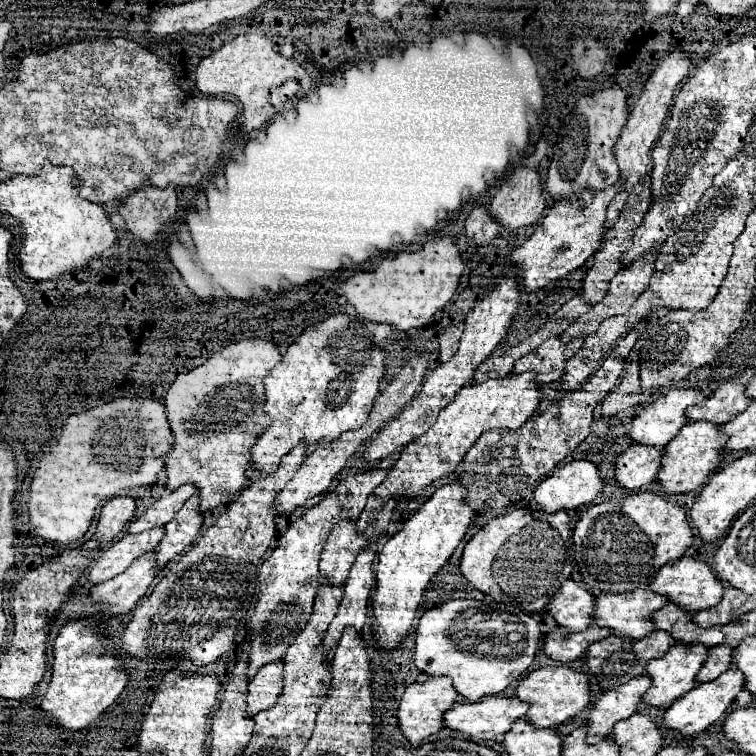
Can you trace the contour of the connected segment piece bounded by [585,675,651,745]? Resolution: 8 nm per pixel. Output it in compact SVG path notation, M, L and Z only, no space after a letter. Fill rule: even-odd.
M647 675L635 677L625 685L619 685L615 689L605 691L593 707L585 713L585 725L587 725L587 745L597 745L603 741L611 731L613 725L621 719L631 717L637 711L637 705L643 697L643 693L651 687L651 679Z

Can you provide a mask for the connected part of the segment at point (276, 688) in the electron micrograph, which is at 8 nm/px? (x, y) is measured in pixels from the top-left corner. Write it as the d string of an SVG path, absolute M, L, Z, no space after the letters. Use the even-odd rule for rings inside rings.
M273 661L257 671L257 675L249 683L247 693L247 711L255 715L263 709L269 709L277 703L283 691L283 665L285 661Z

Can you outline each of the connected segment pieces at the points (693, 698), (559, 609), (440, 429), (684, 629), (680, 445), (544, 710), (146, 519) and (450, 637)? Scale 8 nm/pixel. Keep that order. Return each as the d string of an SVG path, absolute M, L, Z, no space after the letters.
M729 669L729 671L725 671L723 675L719 675L717 679L709 681L709 683L699 683L689 693L685 693L683 697L679 697L665 711L663 725L667 729L671 729L671 731L681 733L681 735L697 735L699 731L705 731L711 723L715 723L715 721L721 719L721 715L733 705L733 699L743 689L743 685L745 685L745 677L737 669Z
M569 579L551 597L547 613L557 621L557 625L565 627L571 633L579 633L593 623L593 603L595 597Z
M533 373L507 375L503 379L487 379L483 383L463 387L459 395L455 395L455 399L439 413L435 425L419 439L403 447L401 459L389 471L387 479L379 485L379 489L387 489L387 493L405 491L405 495L425 489L439 477L453 473L457 465L463 461L469 447L485 431L519 429L537 411L539 403L541 403L541 393Z
M667 603L659 611L651 615L651 621L657 625L657 629L667 631L677 643L701 643L705 647L715 647L723 643L723 633L713 629L701 629L691 621L691 613L679 611L679 607L673 607L673 603Z
M705 421L687 423L677 433L677 437L665 445L665 451L661 457L661 469L655 481L661 483L663 491L669 495L699 491L707 483L707 477L713 473L713 469L719 465L723 445L725 445L725 435L719 431L717 425L711 425Z
M567 665L541 667L537 671L531 671L523 679L519 679L519 685L515 689L515 697L521 701L527 701L531 705L525 715L525 721L529 721L537 729L557 727L563 721L581 713L589 705L589 679L585 673L569 669Z
M185 483L181 487L177 487L175 491L159 497L145 513L141 519L133 521L129 525L129 533L141 533L141 531L149 531L153 527L163 527L165 523L173 521L177 511L183 507L183 503L197 493L197 487L193 483Z
M457 599L457 601L449 601L433 609L427 609L421 615L419 625L415 629L413 661L421 673L427 673L431 677L433 675L451 677L455 691L461 697L465 697L469 703L475 703L481 697L499 695L505 687L515 683L527 671L537 651L537 639L539 639L539 623L531 615L523 611L507 613L503 603L497 603L497 601Z

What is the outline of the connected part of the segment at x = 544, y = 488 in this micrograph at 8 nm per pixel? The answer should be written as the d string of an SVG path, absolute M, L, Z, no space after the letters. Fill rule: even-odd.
M585 459L571 461L537 485L531 507L545 513L555 513L561 509L567 511L573 499L575 509L577 505L585 503L585 497L595 499L603 491L603 487L605 483L601 481L599 471L593 463Z

